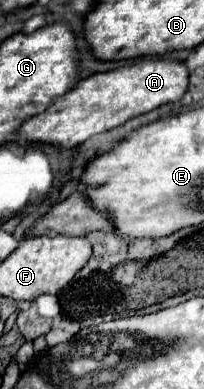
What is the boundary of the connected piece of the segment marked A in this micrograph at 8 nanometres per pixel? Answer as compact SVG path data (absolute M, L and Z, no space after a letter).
M140 60L128 66L120 66L110 72L100 72L80 80L68 94L54 98L52 106L36 118L28 118L20 130L16 130L18 144L50 144L56 148L72 148L86 142L90 136L112 130L126 120L146 114L166 102L176 102L188 90L188 70L182 62L170 60Z

